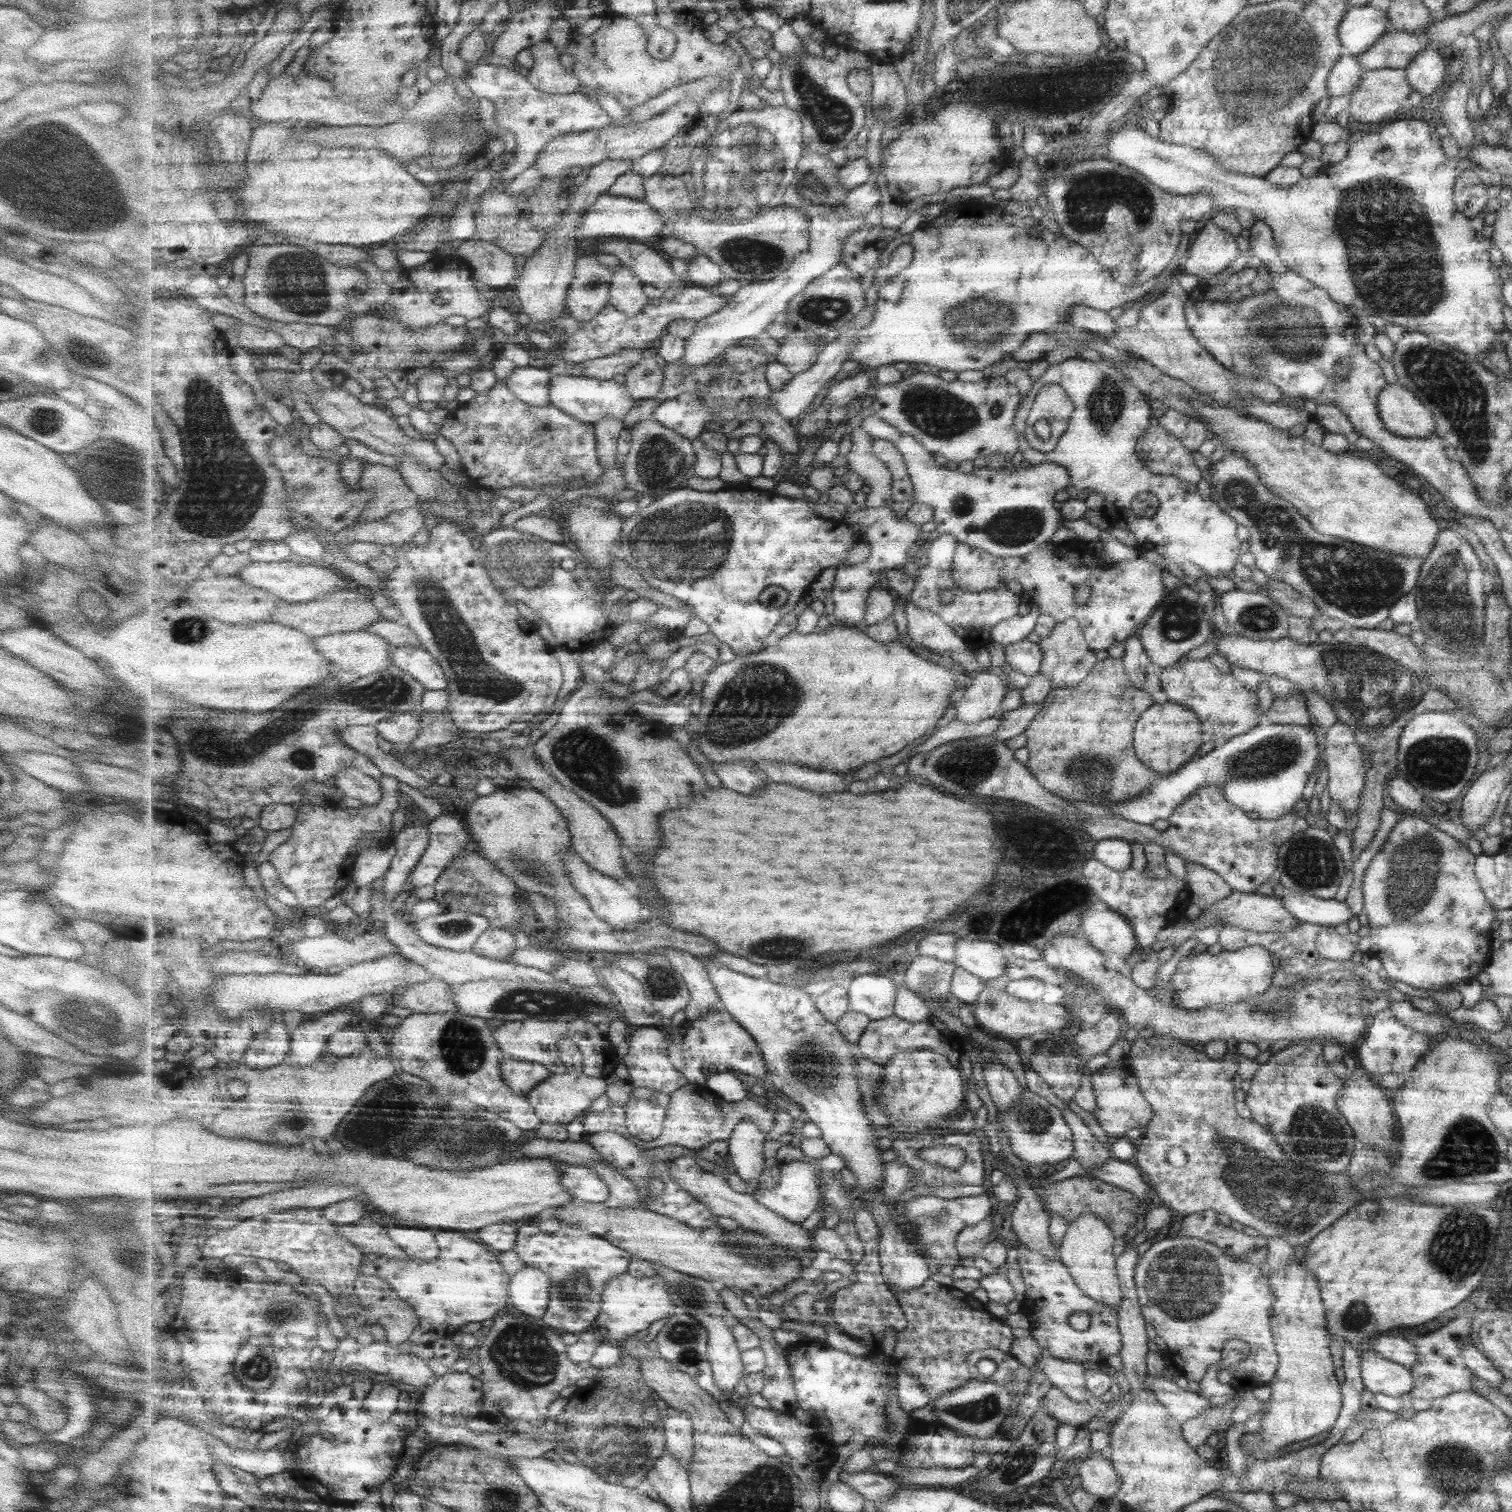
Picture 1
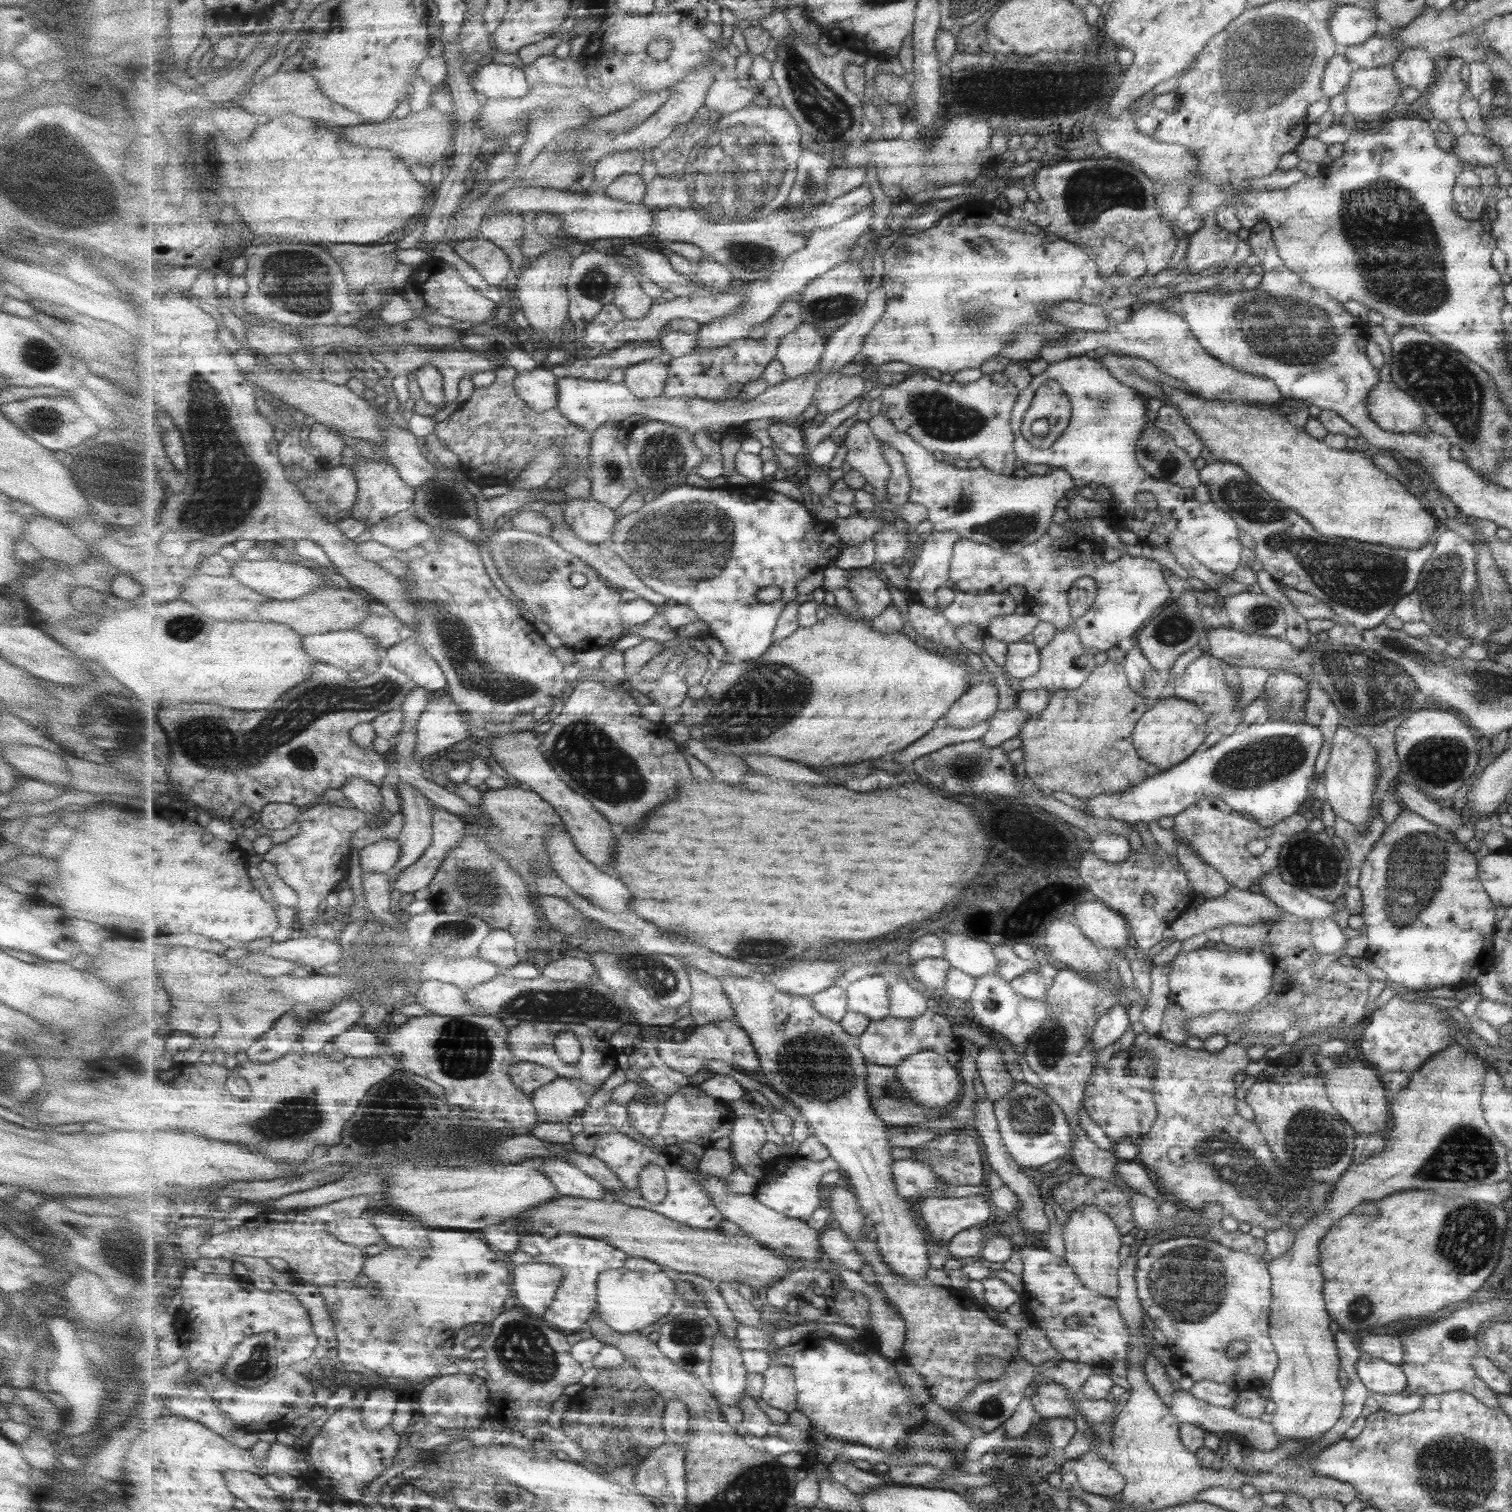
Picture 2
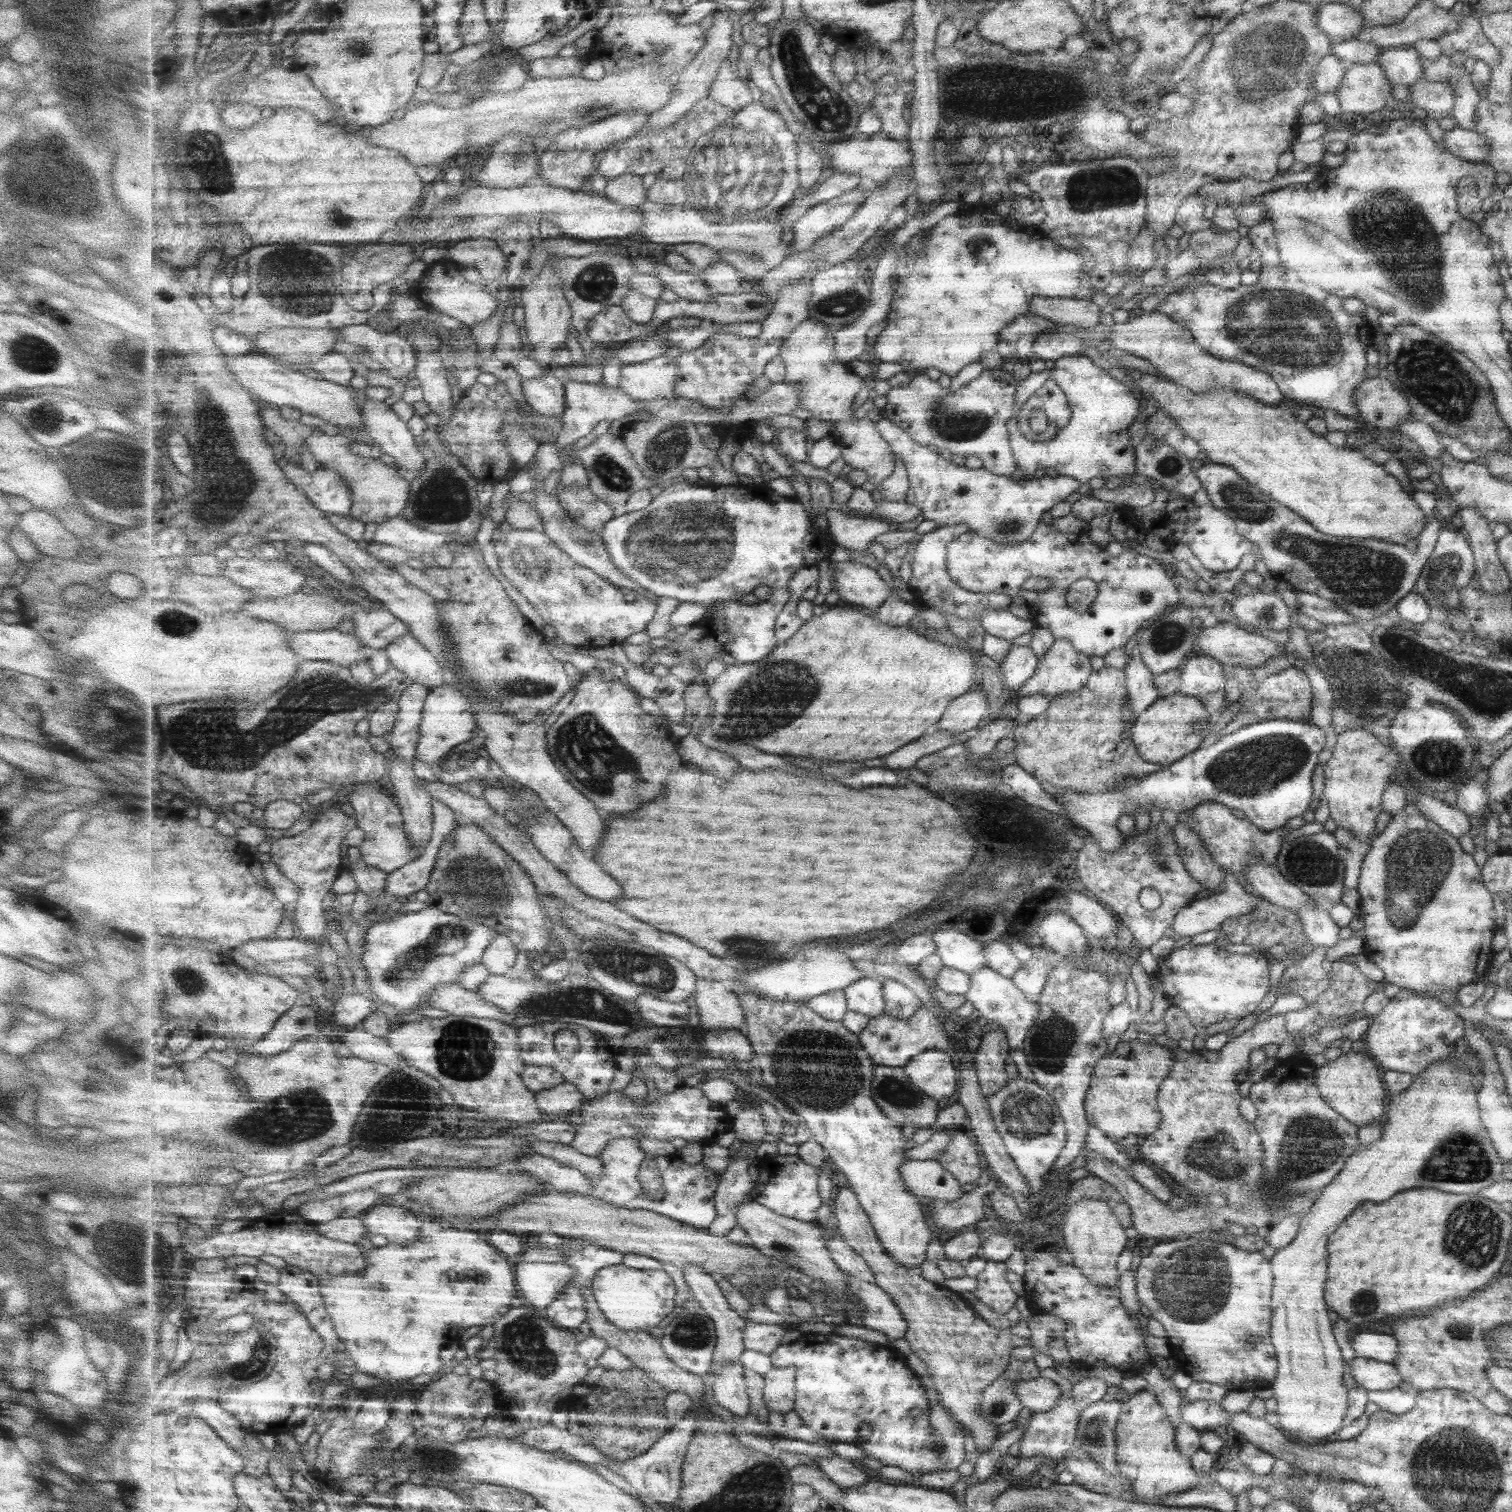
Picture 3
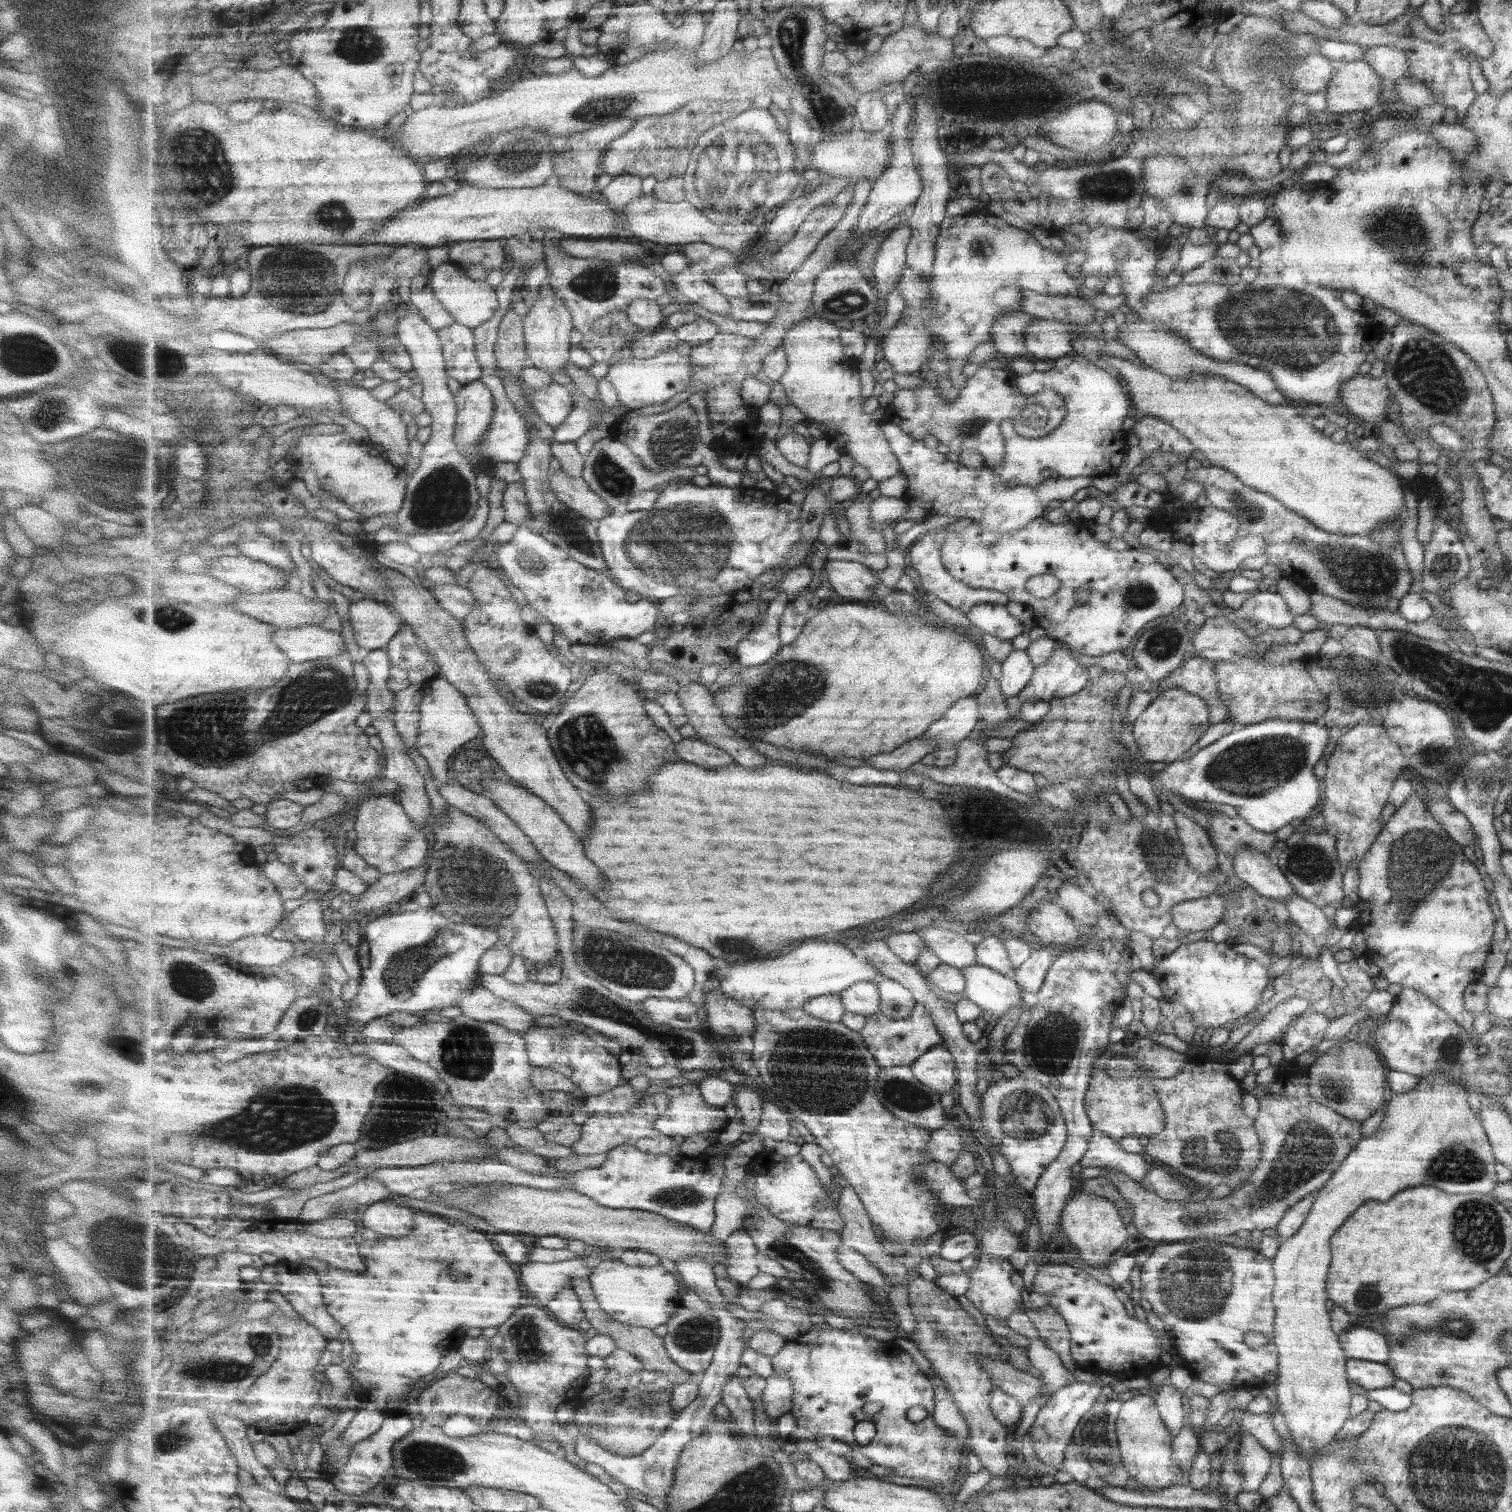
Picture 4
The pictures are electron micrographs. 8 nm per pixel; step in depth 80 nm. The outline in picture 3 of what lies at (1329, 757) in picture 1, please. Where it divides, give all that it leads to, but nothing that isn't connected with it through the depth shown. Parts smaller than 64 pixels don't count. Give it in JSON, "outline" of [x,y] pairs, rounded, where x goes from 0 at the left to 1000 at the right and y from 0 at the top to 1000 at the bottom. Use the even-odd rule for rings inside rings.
{"outline":[[[902,481],[889,483],[884,486],[884,490],[879,502],[875,506],[875,520],[874,526],[878,529],[879,534],[879,542],[882,542],[884,548],[891,549],[894,554],[899,557],[904,557],[909,549],[910,541],[913,538],[913,525],[916,524],[918,519],[920,518],[920,513],[923,511],[925,499],[919,492],[915,492],[911,487],[907,485]]]}

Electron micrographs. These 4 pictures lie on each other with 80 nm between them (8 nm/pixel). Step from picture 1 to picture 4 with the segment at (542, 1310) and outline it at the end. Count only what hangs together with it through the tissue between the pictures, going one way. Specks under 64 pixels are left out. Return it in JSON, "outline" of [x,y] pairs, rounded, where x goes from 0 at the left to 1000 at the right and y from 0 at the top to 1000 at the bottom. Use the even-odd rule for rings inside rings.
{"outline":[[[382,831],[374,835],[349,835],[343,839],[346,852],[355,860],[355,864],[361,864],[373,853],[378,852],[380,846],[390,845],[392,839],[387,832]]]}

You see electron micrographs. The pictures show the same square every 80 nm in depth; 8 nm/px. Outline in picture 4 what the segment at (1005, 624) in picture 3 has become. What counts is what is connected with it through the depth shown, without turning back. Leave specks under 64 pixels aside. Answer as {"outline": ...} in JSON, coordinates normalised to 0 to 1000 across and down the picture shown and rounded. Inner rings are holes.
{"outline":[[[648,399],[640,405],[640,409],[644,414],[649,416],[650,419],[660,421],[665,424],[673,422],[678,417],[677,411],[667,406],[665,401]]]}

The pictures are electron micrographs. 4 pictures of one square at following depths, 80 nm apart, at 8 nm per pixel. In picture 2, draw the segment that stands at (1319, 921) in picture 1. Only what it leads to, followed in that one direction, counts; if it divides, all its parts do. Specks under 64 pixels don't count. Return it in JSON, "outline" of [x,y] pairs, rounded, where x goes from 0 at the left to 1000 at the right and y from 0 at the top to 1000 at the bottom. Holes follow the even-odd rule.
{"outline":[[[843,577],[836,578],[831,585],[834,591],[842,597],[848,604],[862,609],[874,609],[882,605],[882,599],[875,597],[865,590],[849,583]]]}

